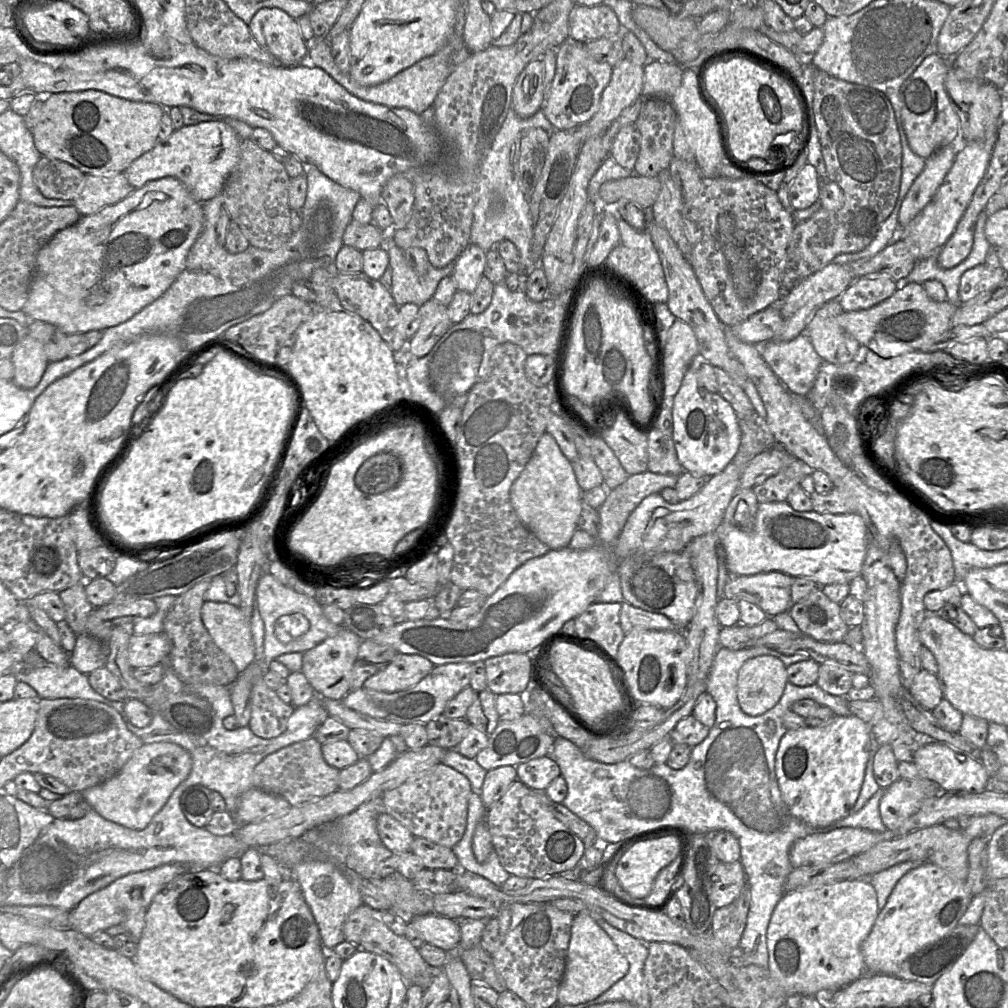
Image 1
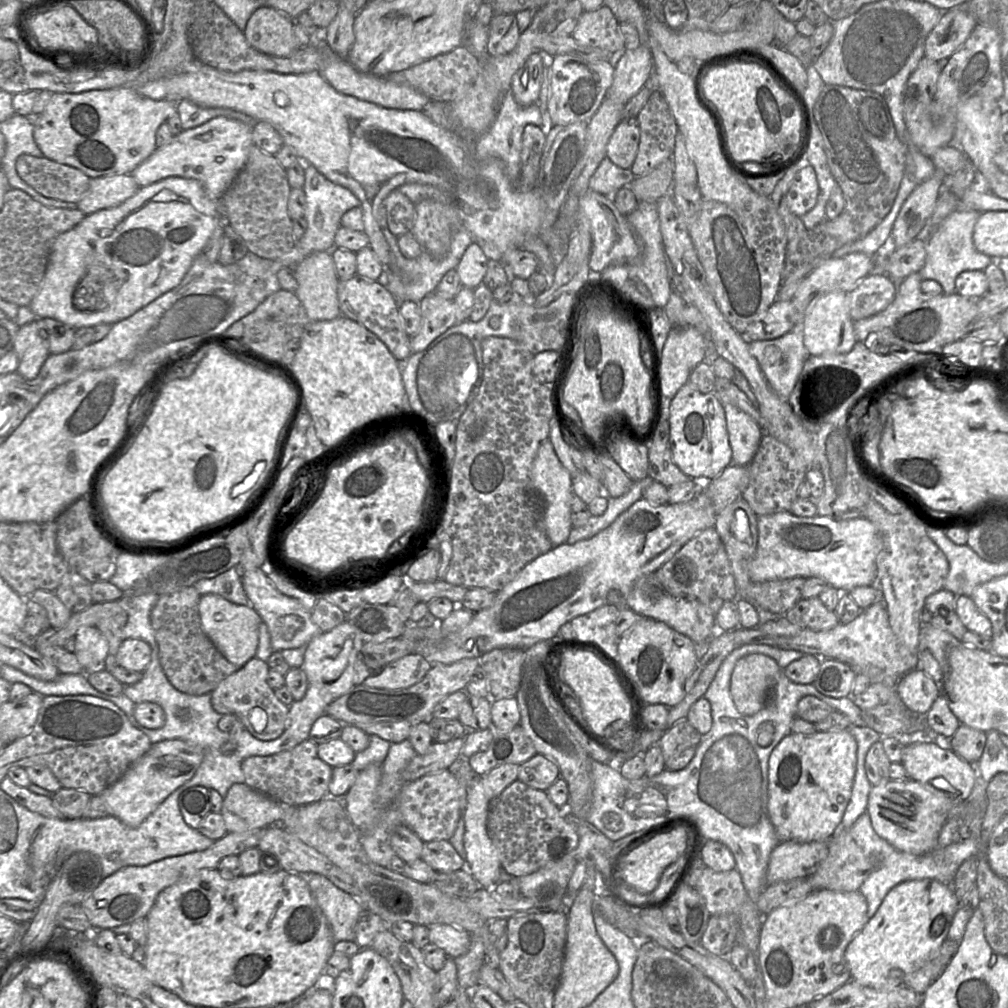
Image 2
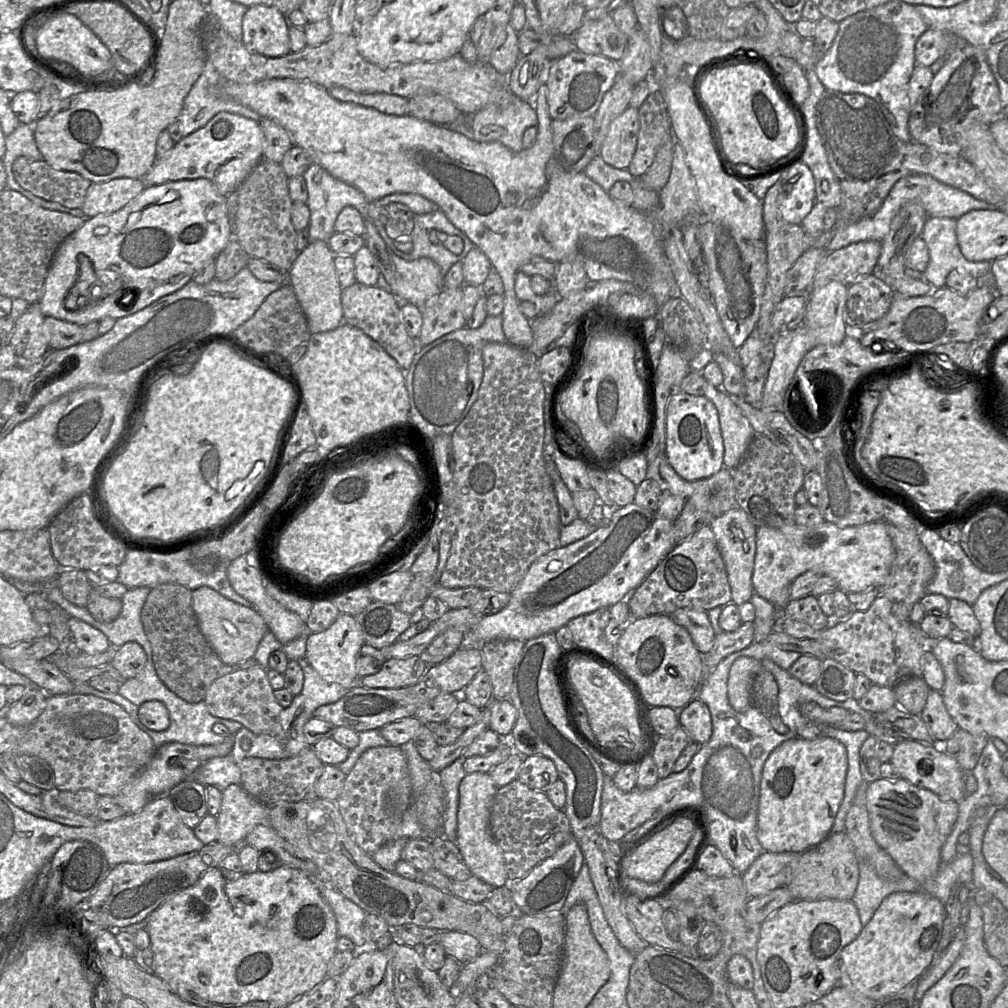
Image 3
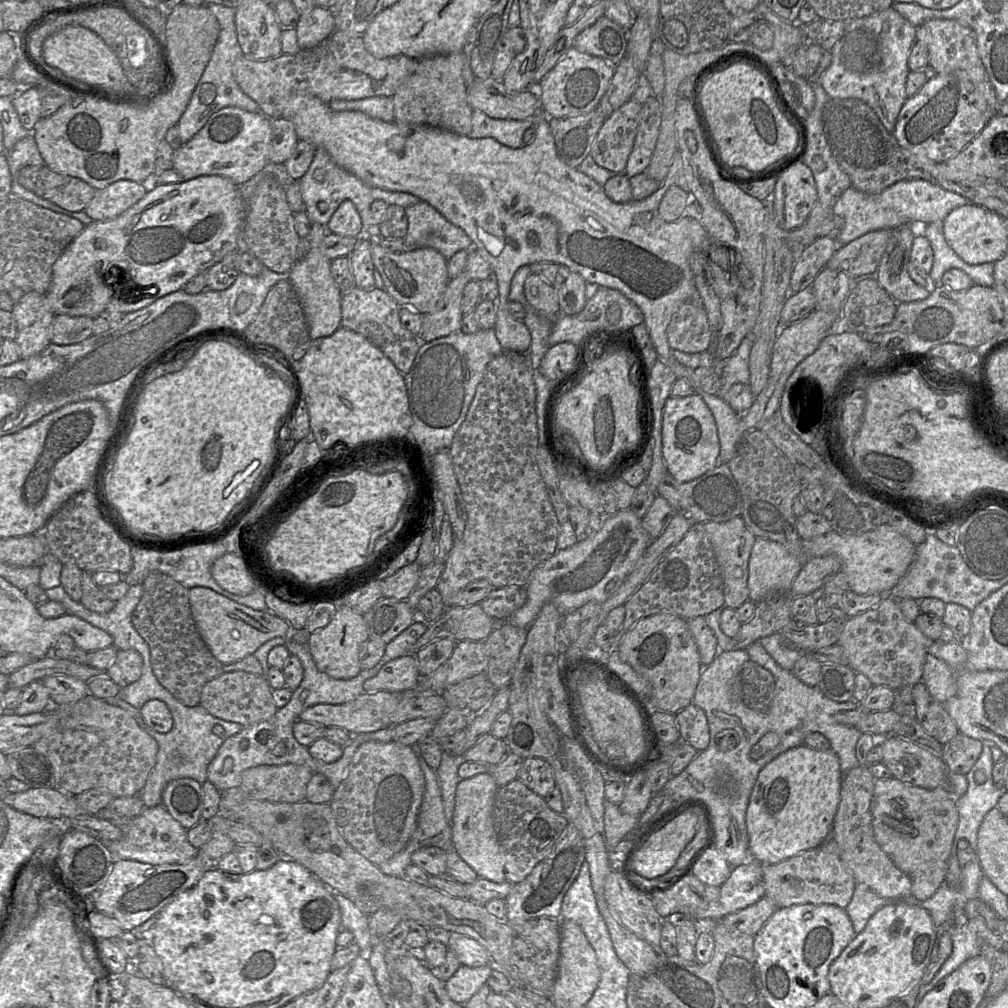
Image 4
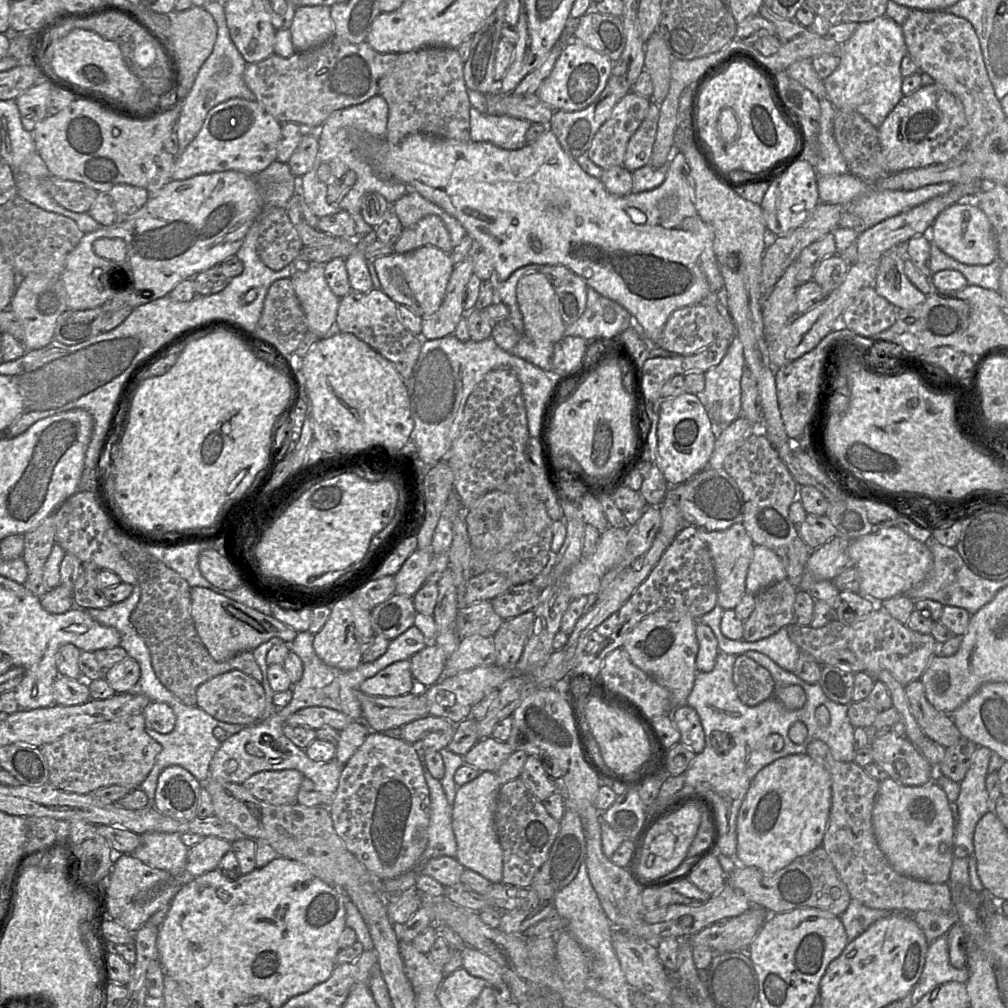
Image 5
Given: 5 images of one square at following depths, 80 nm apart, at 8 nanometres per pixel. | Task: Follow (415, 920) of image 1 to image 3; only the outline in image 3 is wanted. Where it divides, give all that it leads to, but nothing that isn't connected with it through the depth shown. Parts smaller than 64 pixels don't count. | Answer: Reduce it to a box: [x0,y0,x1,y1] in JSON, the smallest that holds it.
[439,931,484,964]

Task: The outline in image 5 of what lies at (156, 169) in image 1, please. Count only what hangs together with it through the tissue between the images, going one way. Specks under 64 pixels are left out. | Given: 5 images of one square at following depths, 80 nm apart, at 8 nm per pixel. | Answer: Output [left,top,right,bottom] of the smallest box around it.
[171,98,281,180]

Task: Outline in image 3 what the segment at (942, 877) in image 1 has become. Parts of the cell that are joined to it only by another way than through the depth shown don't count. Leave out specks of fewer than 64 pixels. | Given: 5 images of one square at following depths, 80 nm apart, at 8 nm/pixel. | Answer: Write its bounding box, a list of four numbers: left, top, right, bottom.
[839,891,945,1001]

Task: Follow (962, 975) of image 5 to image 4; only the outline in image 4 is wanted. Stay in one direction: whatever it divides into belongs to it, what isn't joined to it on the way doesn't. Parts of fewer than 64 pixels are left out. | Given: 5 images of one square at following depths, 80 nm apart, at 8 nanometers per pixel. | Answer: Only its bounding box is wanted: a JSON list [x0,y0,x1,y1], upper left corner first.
[916,923,977,1002]

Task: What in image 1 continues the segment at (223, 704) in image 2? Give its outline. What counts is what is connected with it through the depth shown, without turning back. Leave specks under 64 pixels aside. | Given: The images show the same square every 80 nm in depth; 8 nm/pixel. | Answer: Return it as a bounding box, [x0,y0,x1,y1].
[248,678,294,739]

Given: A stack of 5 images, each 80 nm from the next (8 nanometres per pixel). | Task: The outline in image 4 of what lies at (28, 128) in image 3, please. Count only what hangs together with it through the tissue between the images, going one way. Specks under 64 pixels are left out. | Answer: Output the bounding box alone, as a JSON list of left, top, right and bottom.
[6,133,93,226]

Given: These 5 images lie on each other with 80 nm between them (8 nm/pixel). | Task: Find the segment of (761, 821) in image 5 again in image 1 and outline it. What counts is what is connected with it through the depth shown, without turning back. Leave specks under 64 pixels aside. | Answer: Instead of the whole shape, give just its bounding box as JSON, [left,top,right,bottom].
[775,714,872,828]

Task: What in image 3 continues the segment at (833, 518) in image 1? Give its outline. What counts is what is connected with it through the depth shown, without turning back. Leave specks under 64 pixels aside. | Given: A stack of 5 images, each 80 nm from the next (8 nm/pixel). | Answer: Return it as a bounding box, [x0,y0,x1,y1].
[752,521,895,609]

